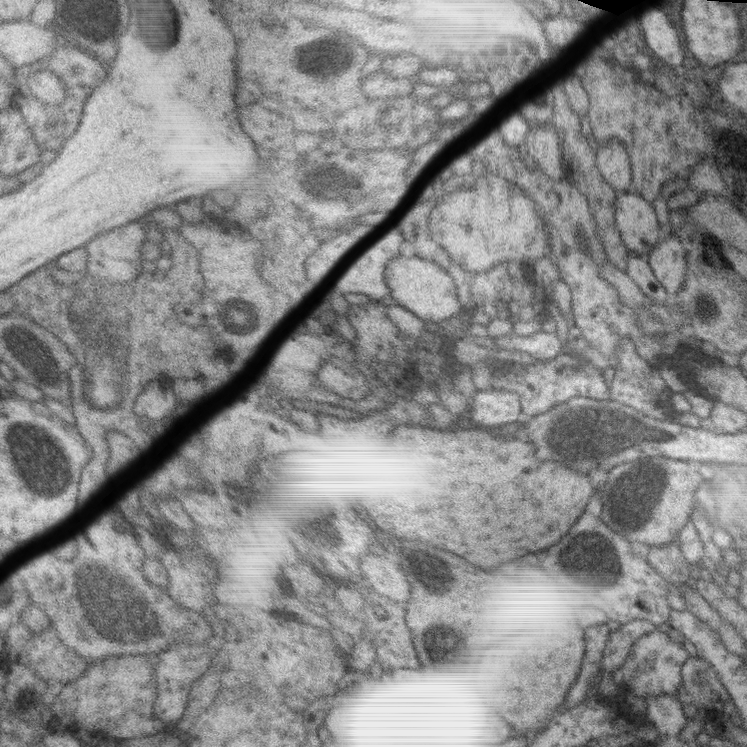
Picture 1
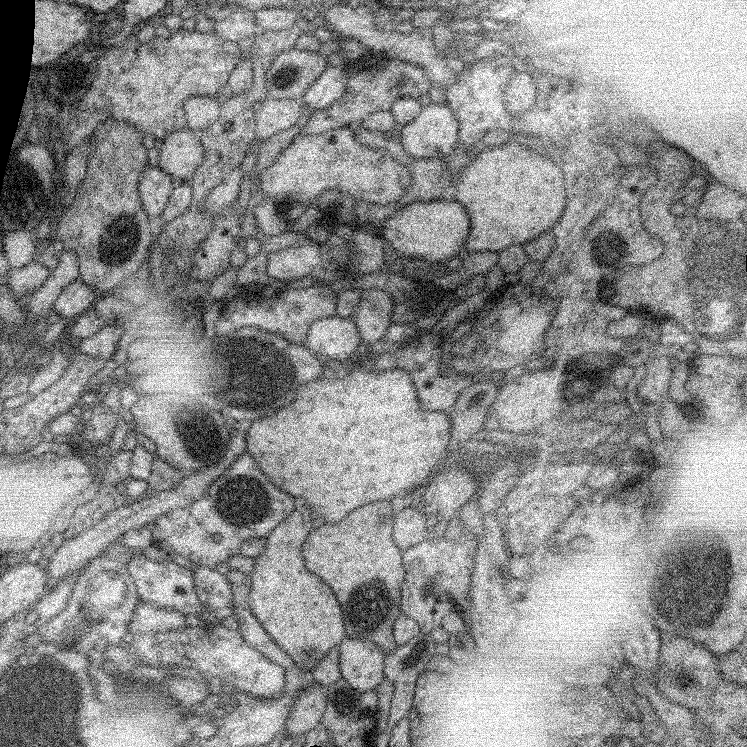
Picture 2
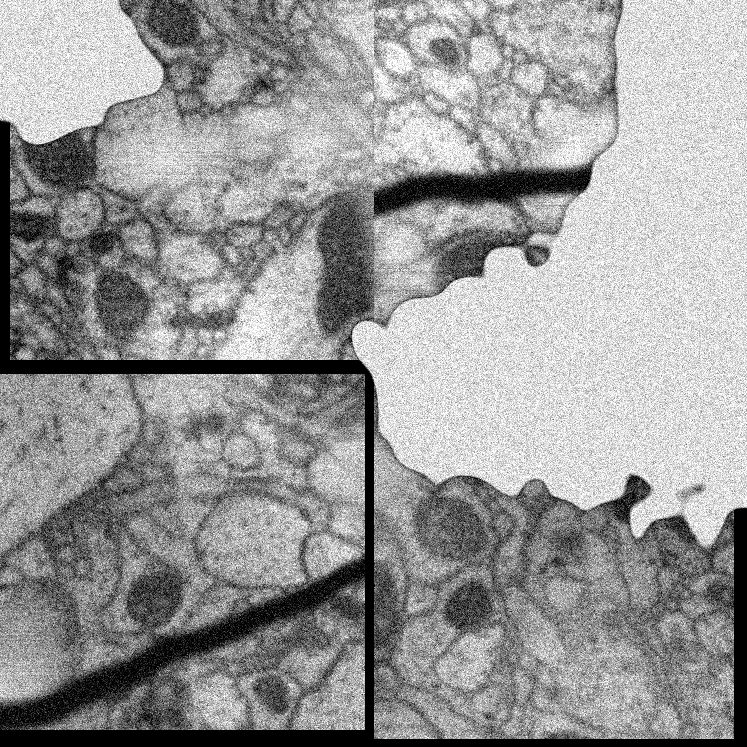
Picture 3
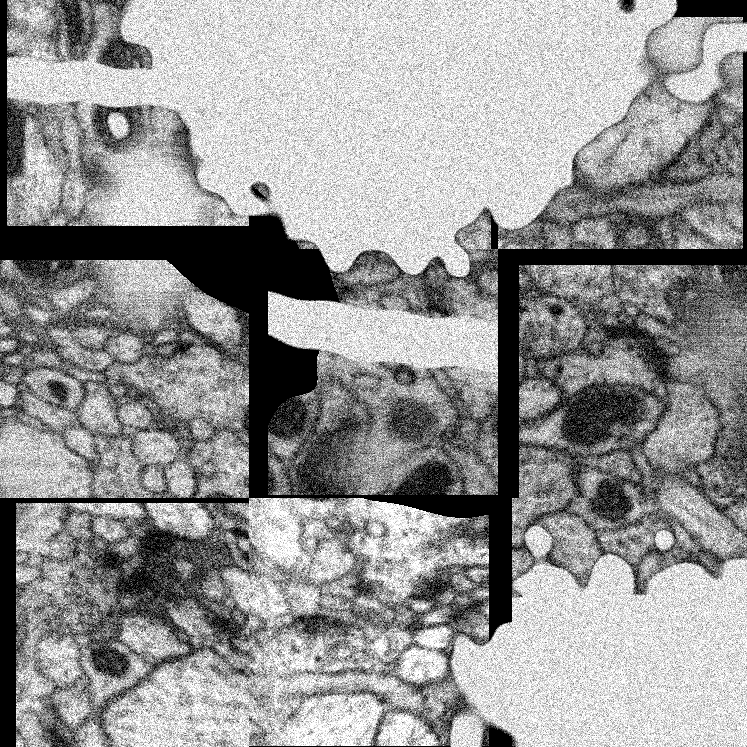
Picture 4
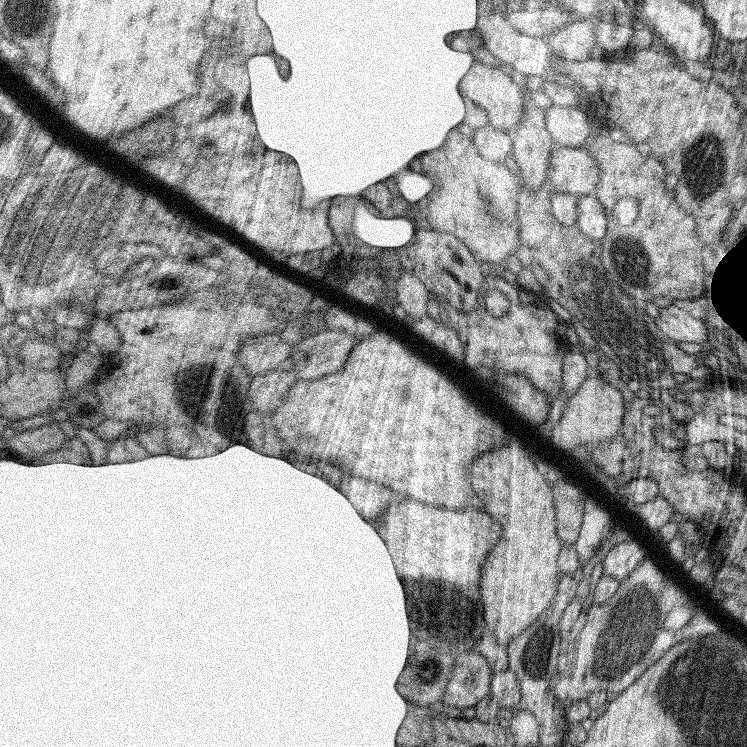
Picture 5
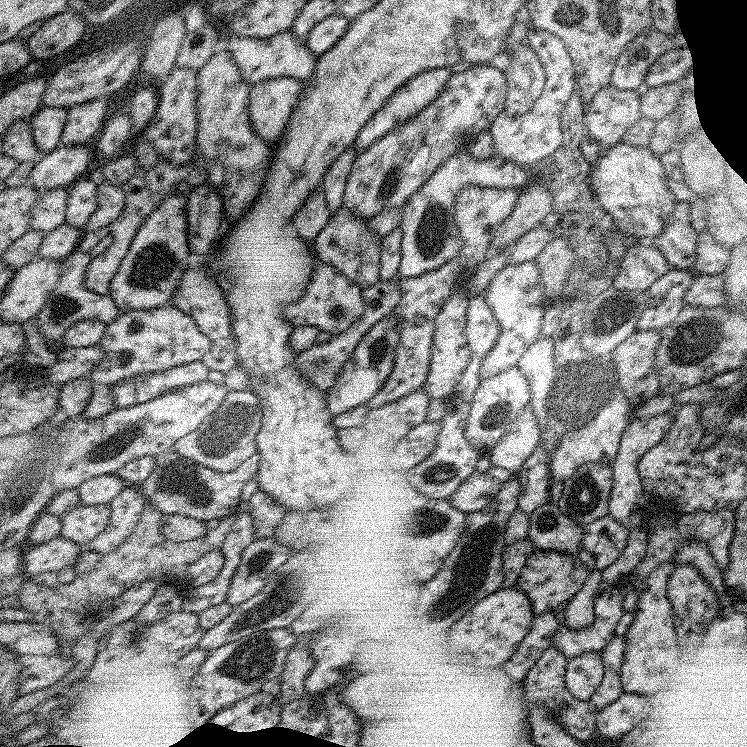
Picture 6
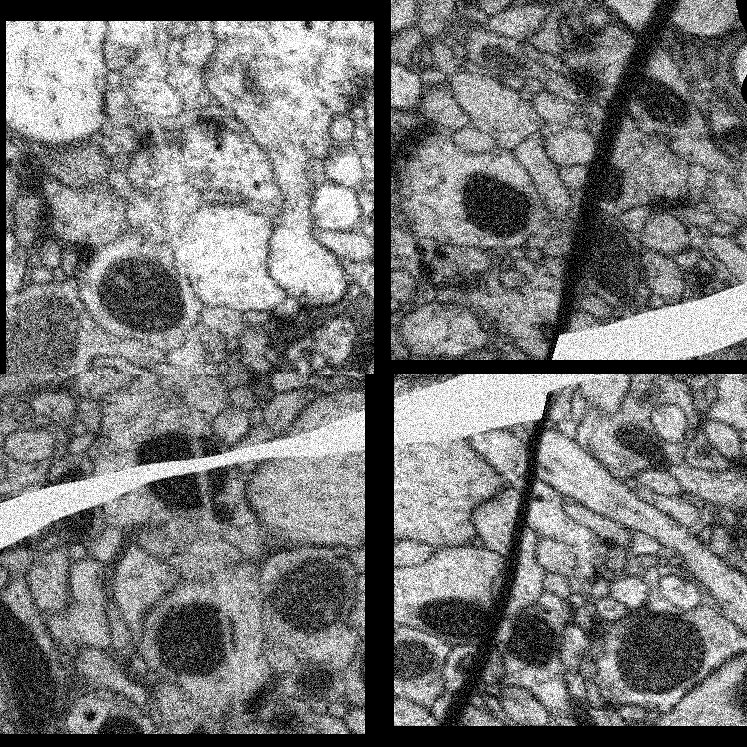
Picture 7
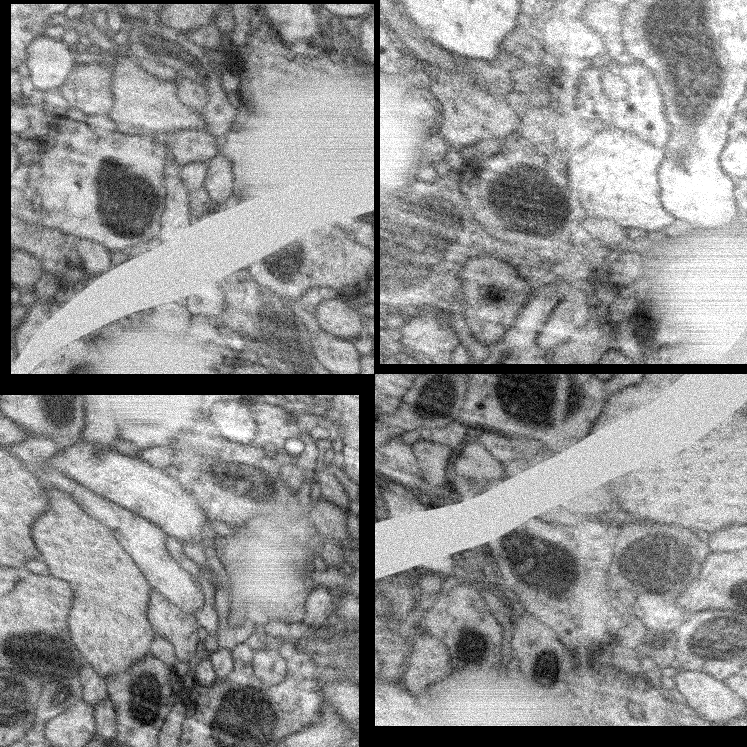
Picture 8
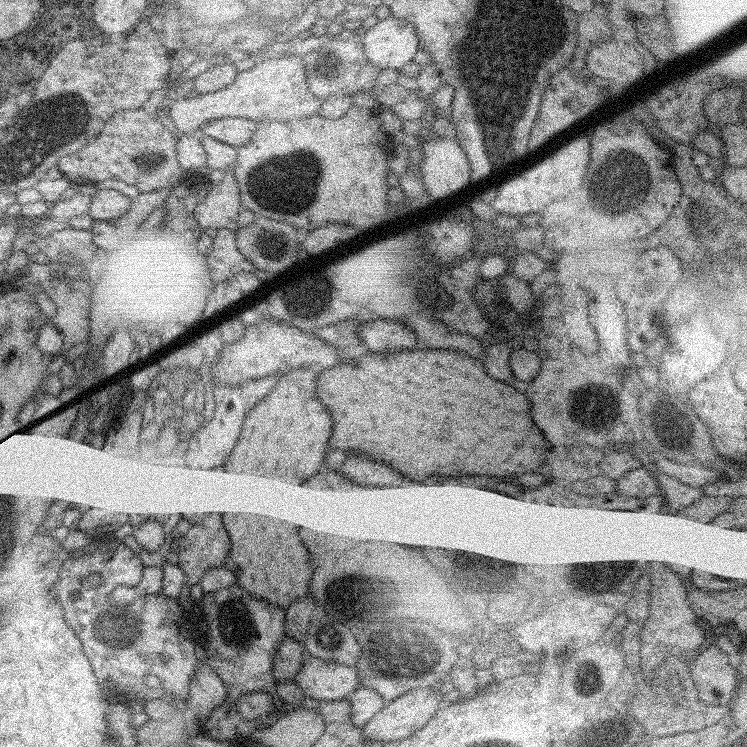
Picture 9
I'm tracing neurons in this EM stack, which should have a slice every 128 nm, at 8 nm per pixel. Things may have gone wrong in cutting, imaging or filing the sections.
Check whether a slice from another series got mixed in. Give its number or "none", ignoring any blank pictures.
6

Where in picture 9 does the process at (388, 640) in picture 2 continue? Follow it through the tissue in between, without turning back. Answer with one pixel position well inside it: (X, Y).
(355, 579)

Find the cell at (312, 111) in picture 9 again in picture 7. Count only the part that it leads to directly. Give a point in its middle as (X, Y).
(496, 109)

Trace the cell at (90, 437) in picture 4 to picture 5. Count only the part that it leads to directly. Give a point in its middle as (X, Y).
(495, 146)

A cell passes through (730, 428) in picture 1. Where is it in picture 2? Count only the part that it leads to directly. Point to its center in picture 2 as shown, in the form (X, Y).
(102, 345)

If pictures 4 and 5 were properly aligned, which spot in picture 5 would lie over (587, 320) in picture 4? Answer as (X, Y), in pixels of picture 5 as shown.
(486, 271)

